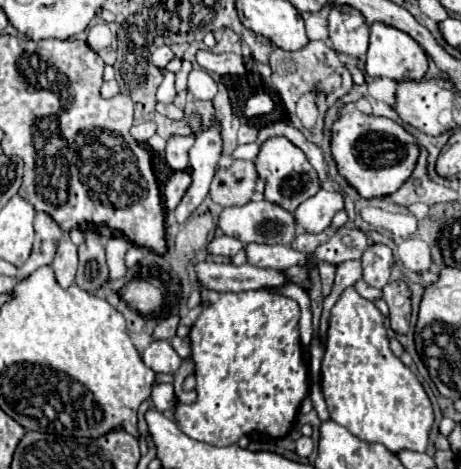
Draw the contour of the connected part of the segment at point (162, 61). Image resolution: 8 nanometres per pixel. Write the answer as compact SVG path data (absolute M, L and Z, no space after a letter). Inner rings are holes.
M166 45L158 47L158 49L152 53L152 61L154 61L154 65L160 67L160 69L164 69L172 59L174 59L174 53L172 53L172 49L166 47Z

